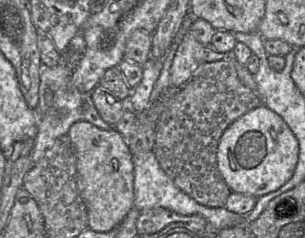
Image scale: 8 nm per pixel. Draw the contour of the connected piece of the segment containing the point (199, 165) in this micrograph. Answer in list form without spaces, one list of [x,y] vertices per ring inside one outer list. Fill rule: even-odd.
[[[235,59],[205,62],[187,83],[149,108],[154,124],[152,152],[174,184],[198,203],[225,208],[231,193],[217,163],[217,149],[225,130],[261,104],[259,95],[242,84]]]

